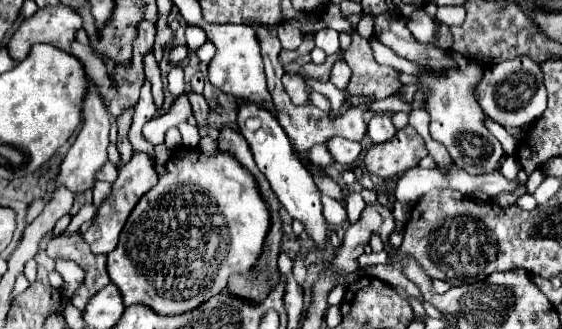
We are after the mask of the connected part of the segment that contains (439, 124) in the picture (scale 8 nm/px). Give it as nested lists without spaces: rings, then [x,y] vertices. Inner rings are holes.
[[[451,52],[457,62],[459,62],[459,70],[449,70],[449,72],[433,72],[433,76],[423,76],[421,82],[427,84],[431,88],[431,92],[427,92],[427,106],[425,110],[431,114],[431,136],[441,142],[453,162],[469,172],[483,172],[483,174],[491,174],[497,172],[501,168],[501,158],[503,158],[503,148],[497,142],[497,138],[483,126],[481,120],[481,108],[473,98],[473,86],[475,82],[481,80],[483,76],[483,66],[467,60],[461,54]]]

